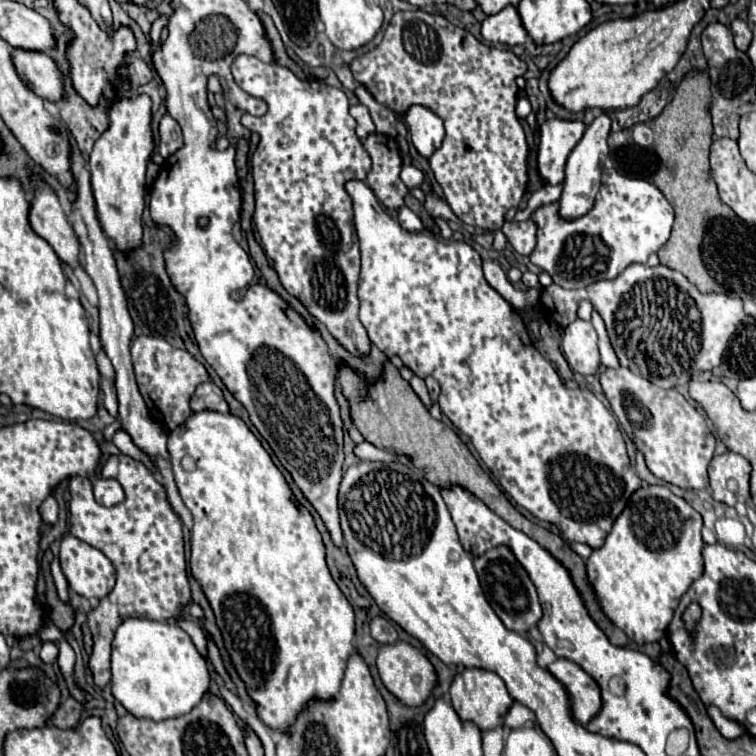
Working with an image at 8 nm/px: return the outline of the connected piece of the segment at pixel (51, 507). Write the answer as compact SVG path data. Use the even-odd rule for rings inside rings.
M48 496L42 506L40 506L40 514L42 514L42 520L46 524L54 524L58 520L58 502L54 496Z

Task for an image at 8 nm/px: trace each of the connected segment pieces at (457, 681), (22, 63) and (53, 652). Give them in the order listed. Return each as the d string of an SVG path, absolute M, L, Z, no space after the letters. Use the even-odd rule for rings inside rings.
M466 668L460 674L456 674L452 686L450 686L450 696L452 696L452 706L456 714L464 722L476 724L480 730L492 730L498 726L504 726L504 716L508 714L512 706L512 698L502 682L500 676L488 670L478 670L478 668Z
M12 48L12 58L18 76L22 78L22 82L26 82L26 86L30 86L30 90L34 90L34 94L50 102L62 98L60 72L48 54Z
M44 642L40 650L40 658L44 664L54 664L58 658L58 646L54 642Z

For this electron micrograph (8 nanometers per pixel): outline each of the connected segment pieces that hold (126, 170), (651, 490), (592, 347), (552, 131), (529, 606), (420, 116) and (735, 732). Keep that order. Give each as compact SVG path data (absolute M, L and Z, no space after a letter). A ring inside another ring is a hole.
M146 94L142 96L136 96L132 100L128 98L116 98L112 102L112 108L110 108L110 128L96 140L94 144L94 150L90 154L90 174L92 174L92 194L94 194L94 202L96 202L96 210L98 210L98 220L102 222L102 230L106 234L106 238L110 242L114 242L114 246L118 246L118 250L130 250L130 246L138 246L138 242L142 242L142 212L144 212L144 180L146 180L146 166L148 166L148 160L152 158L152 120L150 120L150 108L152 108L152 102Z
M640 486L630 496L622 514L616 518L606 542L596 548L586 560L588 582L596 592L598 604L602 606L604 614L636 644L658 642L660 638L664 638L680 596L696 578L702 576L704 566L700 552L704 542L700 530L702 516L684 498L674 496L666 486Z
M580 318L574 320L564 330L562 350L568 366L582 376L592 376L602 366L598 354L598 336L590 322L584 322Z
M546 120L540 128L538 146L538 170L548 184L562 182L566 158L570 150L580 142L584 134L584 122L580 120Z
M504 544L496 546L496 548L488 550L486 554L474 558L474 568L480 576L480 584L482 584L482 590L488 598L490 606L494 608L494 612L498 614L498 618L504 622L504 626L508 630L514 630L514 632L526 636L530 628L538 626L538 622L542 618L538 590L536 590L534 582L530 580L530 576L526 574L526 570L522 568L522 564L514 558L514 554L508 546L504 546Z
M410 106L404 118L416 150L430 158L444 138L444 122L426 106Z
M708 706L708 714L710 714L712 722L716 724L716 728L720 730L720 734L722 734L726 740L740 738L740 736L746 732L746 730L744 730L744 726L740 726L738 722L732 722L732 720L724 718L716 706Z

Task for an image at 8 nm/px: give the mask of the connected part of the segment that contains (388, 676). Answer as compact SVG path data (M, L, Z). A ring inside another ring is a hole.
M396 642L396 644L386 644L378 652L378 672L384 682L384 686L406 706L422 706L430 696L432 690L438 686L438 674L432 666L432 662L412 644L408 642Z

